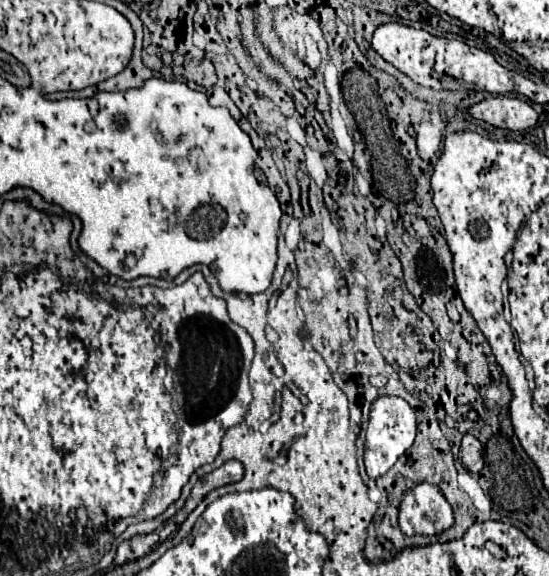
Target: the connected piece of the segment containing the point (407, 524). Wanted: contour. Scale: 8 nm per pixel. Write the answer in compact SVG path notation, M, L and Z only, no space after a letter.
M417 484L405 492L399 524L405 536L437 536L453 526L453 510L445 496L433 484Z

